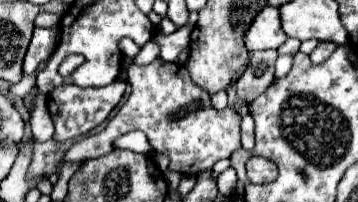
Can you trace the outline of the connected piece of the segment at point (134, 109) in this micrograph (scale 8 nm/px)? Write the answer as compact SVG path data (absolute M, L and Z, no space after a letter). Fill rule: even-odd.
M155 58L147 66L137 66L131 62L127 68L127 82L133 92L127 102L119 108L119 112L109 120L107 128L101 134L87 136L75 142L67 154L65 162L83 162L89 158L99 158L111 152L113 140L125 132L141 130L151 148L169 158L167 170L179 170L185 176L197 176L209 170L217 160L229 158L239 146L239 114L233 108L215 110L209 98L209 92L199 88L185 66L167 62L163 58Z

